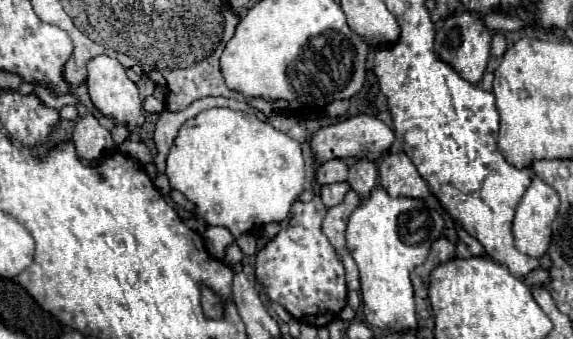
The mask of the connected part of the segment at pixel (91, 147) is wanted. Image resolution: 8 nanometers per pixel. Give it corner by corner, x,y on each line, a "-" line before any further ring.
92,115
78,119
72,141
76,145
78,157
86,159
86,161
96,161
96,159
106,157
112,151
116,151
116,143
112,141
110,131
104,129
98,123
98,119

